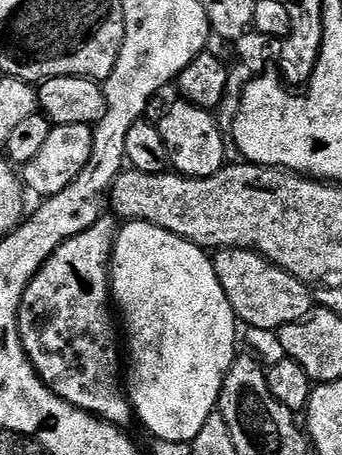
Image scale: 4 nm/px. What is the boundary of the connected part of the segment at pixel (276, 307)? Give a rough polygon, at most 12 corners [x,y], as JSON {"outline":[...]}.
{"outline":[[251,250],[214,255],[235,317],[277,332],[312,313],[308,283]]}

